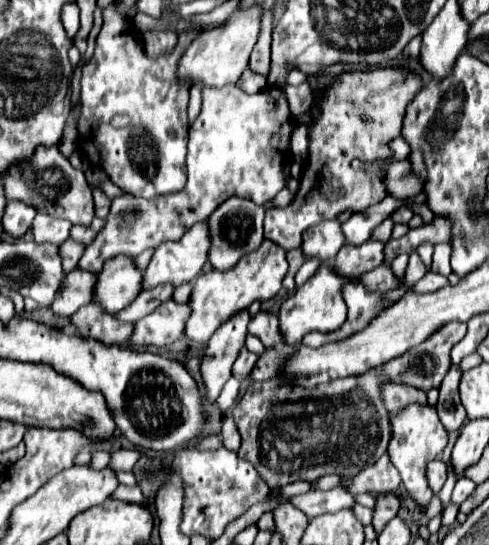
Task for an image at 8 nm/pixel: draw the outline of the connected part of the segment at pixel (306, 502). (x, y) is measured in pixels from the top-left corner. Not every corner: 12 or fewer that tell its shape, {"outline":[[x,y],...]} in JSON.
{"outline":[[342,488],[306,492],[288,502],[308,518],[356,504]]}

